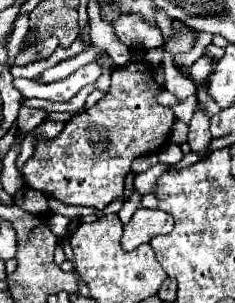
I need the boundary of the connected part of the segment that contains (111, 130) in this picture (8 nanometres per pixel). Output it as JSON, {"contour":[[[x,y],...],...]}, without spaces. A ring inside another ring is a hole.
{"contour":[[[131,61],[115,67],[109,93],[85,113],[73,117],[57,139],[35,147],[23,165],[25,185],[65,205],[85,205],[93,209],[105,209],[111,201],[123,197],[125,177],[133,159],[157,153],[171,135],[175,115],[169,107],[157,103],[155,95],[159,91],[161,85],[155,83],[153,69],[145,63]]]}

